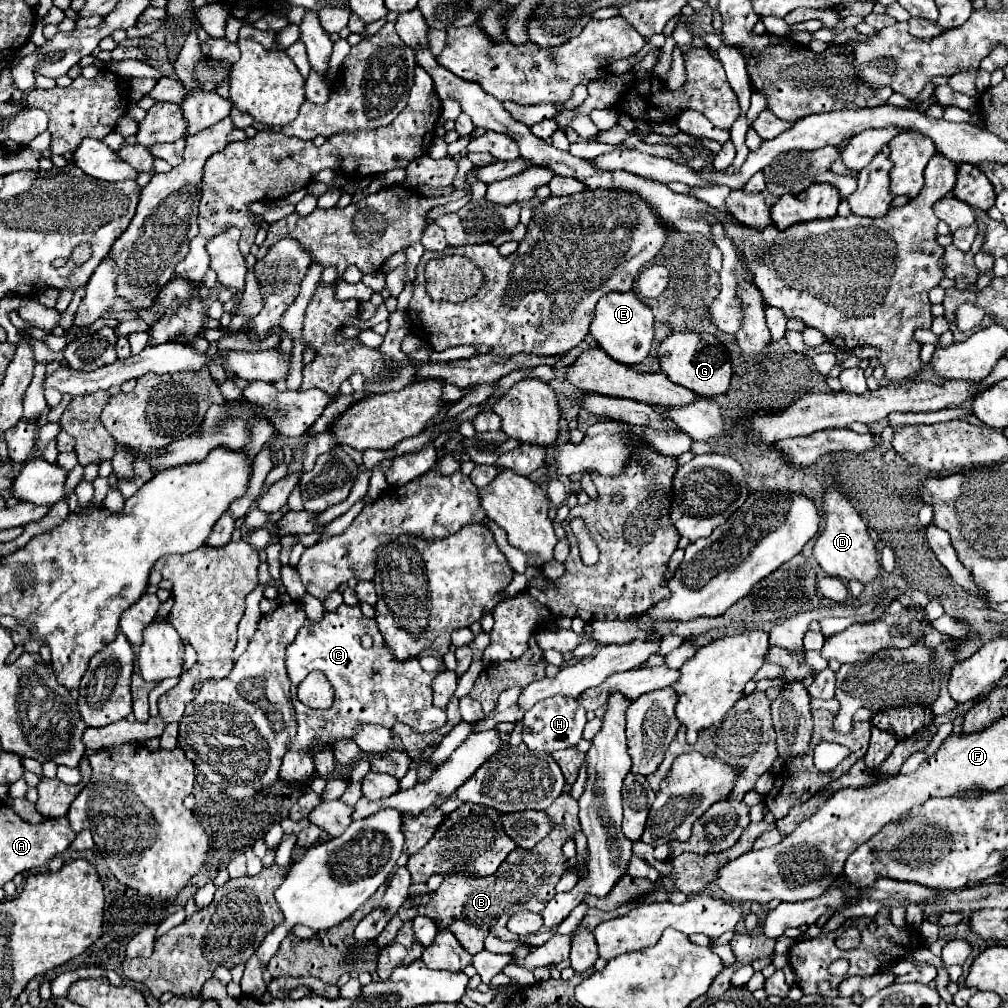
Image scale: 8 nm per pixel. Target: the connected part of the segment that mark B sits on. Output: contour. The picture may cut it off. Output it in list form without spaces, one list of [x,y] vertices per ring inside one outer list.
[[[565,792],[561,794],[553,806],[549,806],[549,818],[555,822],[555,830],[543,838],[533,850],[521,850],[515,848],[505,862],[499,866],[497,872],[501,874],[491,874],[483,878],[469,878],[463,874],[449,874],[445,876],[445,882],[441,884],[439,890],[423,896],[409,896],[401,910],[393,916],[393,922],[381,932],[381,938],[377,938],[377,956],[381,950],[395,940],[397,932],[403,928],[403,924],[413,922],[417,916],[427,916],[431,918],[437,928],[447,928],[451,930],[459,944],[465,946],[469,954],[477,954],[483,950],[483,940],[487,936],[495,936],[499,940],[517,940],[515,934],[507,930],[507,920],[519,912],[519,910],[531,910],[531,912],[543,912],[547,902],[555,896],[555,884],[557,880],[569,870],[567,868],[567,858],[563,854],[563,844],[567,840],[573,840],[573,836],[581,830],[579,818],[577,818],[577,800]]]

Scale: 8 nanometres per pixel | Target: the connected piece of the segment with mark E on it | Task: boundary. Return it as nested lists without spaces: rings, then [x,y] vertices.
[[[613,292],[597,302],[595,318],[589,332],[597,340],[599,348],[605,350],[615,362],[621,362],[625,366],[635,366],[641,364],[651,352],[653,338],[655,338],[655,322],[653,322],[651,308],[645,306],[635,296],[635,292],[623,292],[623,294]]]

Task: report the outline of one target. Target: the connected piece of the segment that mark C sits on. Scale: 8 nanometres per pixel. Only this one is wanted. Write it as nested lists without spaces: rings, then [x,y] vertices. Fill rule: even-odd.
[[[341,604],[335,612],[327,612],[321,622],[307,620],[305,626],[299,630],[285,658],[287,674],[291,678],[291,702],[297,714],[295,718],[299,728],[279,770],[279,780],[283,784],[301,790],[307,788],[309,782],[315,778],[315,764],[309,758],[309,750],[313,752],[313,742],[319,742],[321,746],[333,750],[335,742],[353,740],[359,726],[365,724],[379,724],[391,728],[397,722],[403,722],[417,732],[437,730],[441,724],[445,724],[447,720],[445,712],[431,704],[433,696],[431,682],[445,668],[437,672],[425,672],[419,664],[419,658],[411,658],[409,662],[403,664],[395,662],[389,658],[389,654],[379,652],[379,642],[383,642],[383,638],[375,622],[365,618],[359,606],[347,606],[347,604]],[[365,634],[373,638],[371,648],[361,646],[361,636]],[[373,656],[387,656],[387,658],[381,658],[379,662],[373,664]],[[313,670],[323,672],[335,690],[333,706],[327,710],[313,710],[301,704],[297,698],[299,682],[303,682],[307,672]]]

